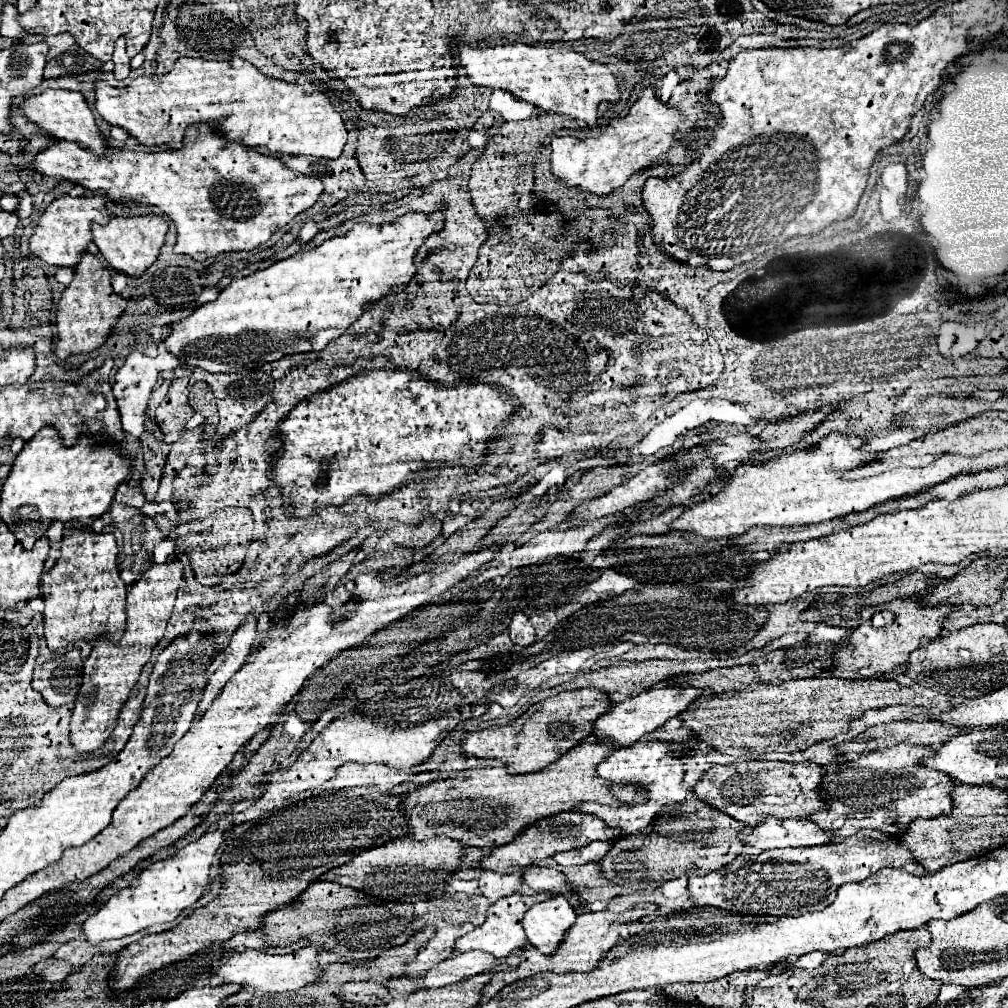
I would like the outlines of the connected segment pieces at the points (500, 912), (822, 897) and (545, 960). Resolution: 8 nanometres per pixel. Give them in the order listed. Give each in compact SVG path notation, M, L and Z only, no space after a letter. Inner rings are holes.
M540 892L536 896L522 896L522 894L512 894L512 896L504 896L498 902L490 904L488 908L488 916L486 922L478 928L474 928L472 932L468 932L466 936L460 936L454 946L452 946L452 954L464 954L464 952L472 952L472 950L484 950L496 958L504 958L508 956L512 950L522 948L528 940L522 928L522 918L526 914L526 910L534 904L534 902L542 902L546 898L554 896L554 892Z
M860 830L848 842L826 844L814 848L768 850L758 856L738 856L736 872L722 868L706 874L688 874L688 892L698 906L716 906L734 914L772 914L800 916L826 908L836 890L848 882L862 882L880 868L900 868L904 872L924 876L926 870L912 854L898 846L896 838L880 830Z
M634 902L634 904L618 904L614 908L608 908L608 910L602 910L602 912L588 912L588 914L580 914L574 922L574 926L570 926L570 930L566 930L566 938L558 944L558 950L550 956L544 956L540 954L534 946L530 948L522 948L518 950L518 956L520 956L520 966L514 968L514 970L508 970L508 972L488 972L490 974L490 982L484 986L482 990L482 996L484 998L492 998L496 992L500 992L504 986L516 982L516 980L522 980L522 978L528 978L532 974L538 974L538 972L544 972L544 970L550 970L550 972L590 972L596 962L604 956L606 950L610 950L612 946L618 944L618 938L620 938L620 924L626 924L626 922L634 922L642 916L648 916L648 914L654 914L656 910L656 904L650 904L650 902Z

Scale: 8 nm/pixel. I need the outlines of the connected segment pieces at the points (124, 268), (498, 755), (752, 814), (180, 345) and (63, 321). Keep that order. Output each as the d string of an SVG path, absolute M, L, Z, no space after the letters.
M142 214L142 216L128 216L128 218L112 216L112 220L104 226L92 224L92 238L110 268L124 272L128 276L140 276L150 264L156 262L160 246L164 244L166 230L168 230L166 220L156 214Z
M584 688L574 692L560 692L542 702L530 704L530 708L520 716L520 722L486 728L486 740L472 740L472 746L462 746L462 754L474 758L502 760L504 768L512 774L536 772L552 764L578 742L582 742L592 732L592 722L608 708L608 696L600 690Z
M748 760L748 762L728 764L728 766L714 764L696 782L694 794L698 800L750 826L760 822L762 816L776 816L780 820L806 818L808 814L822 810L824 802L820 800L820 794L818 794L822 776L824 776L824 768L814 762L792 764L792 762Z
M442 206L426 216L420 212L408 212L392 224L356 224L344 236L326 240L324 244L298 252L290 258L278 260L264 270L256 270L250 276L232 280L218 300L198 306L190 316L170 326L170 334L162 340L166 350L174 354L184 366L198 366L212 374L240 372L256 368L264 362L280 360L288 354L322 350L330 340L338 338L362 312L366 302L376 302L382 296L402 290L414 276L414 252L422 246L422 240L442 228Z
M90 252L82 254L82 260L74 266L74 280L60 294L58 310L56 310L56 356L66 360L70 354L90 352L104 344L108 334L112 332L116 318L124 312L126 300L118 296L110 286L110 270L108 266Z

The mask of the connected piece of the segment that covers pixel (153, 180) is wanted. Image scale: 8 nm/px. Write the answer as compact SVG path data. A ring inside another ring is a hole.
M198 124L188 130L184 146L164 152L136 152L128 148L106 148L106 154L94 156L90 150L80 148L68 140L56 140L46 150L38 152L30 162L34 170L60 180L70 180L88 190L104 190L110 200L126 202L136 200L140 204L158 206L176 224L178 240L174 252L188 254L194 260L206 260L222 252L252 250L264 244L276 230L286 226L296 214L316 204L324 186L316 176L304 176L288 170L278 158L264 156L238 142L228 142L206 124Z

